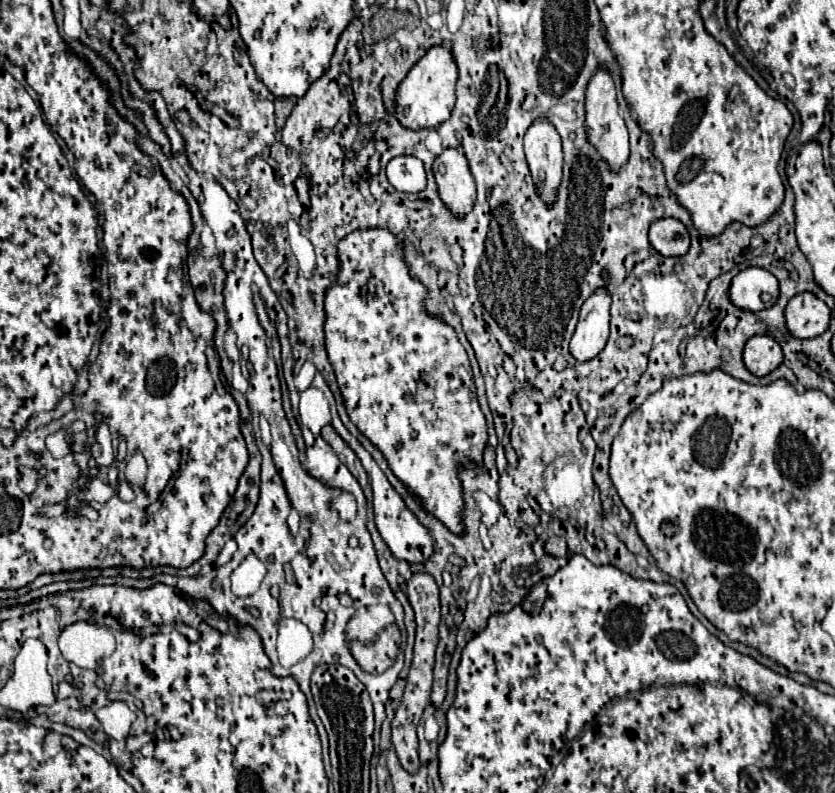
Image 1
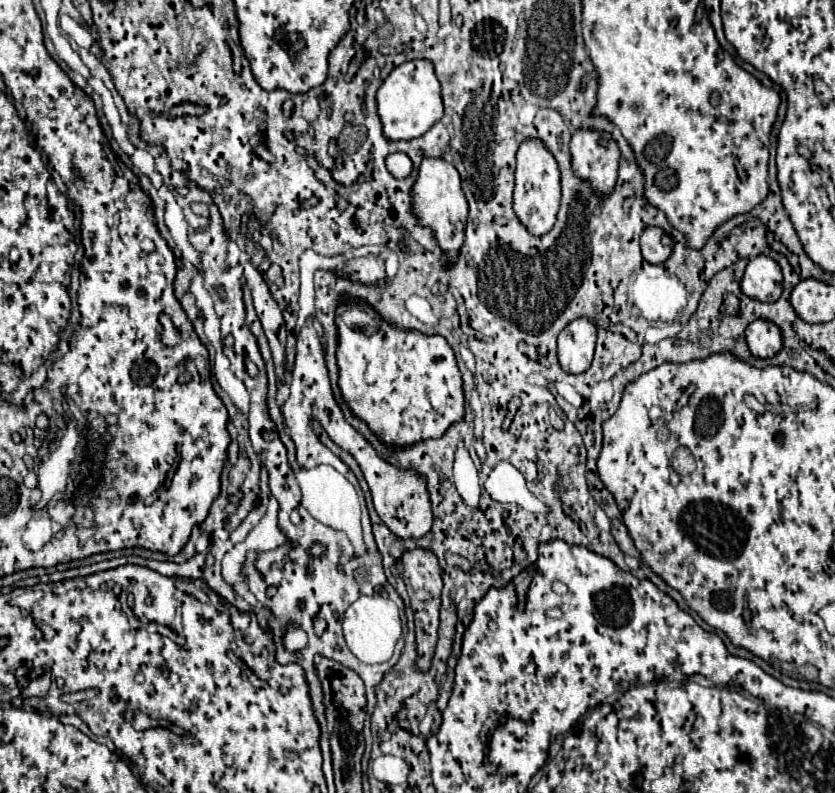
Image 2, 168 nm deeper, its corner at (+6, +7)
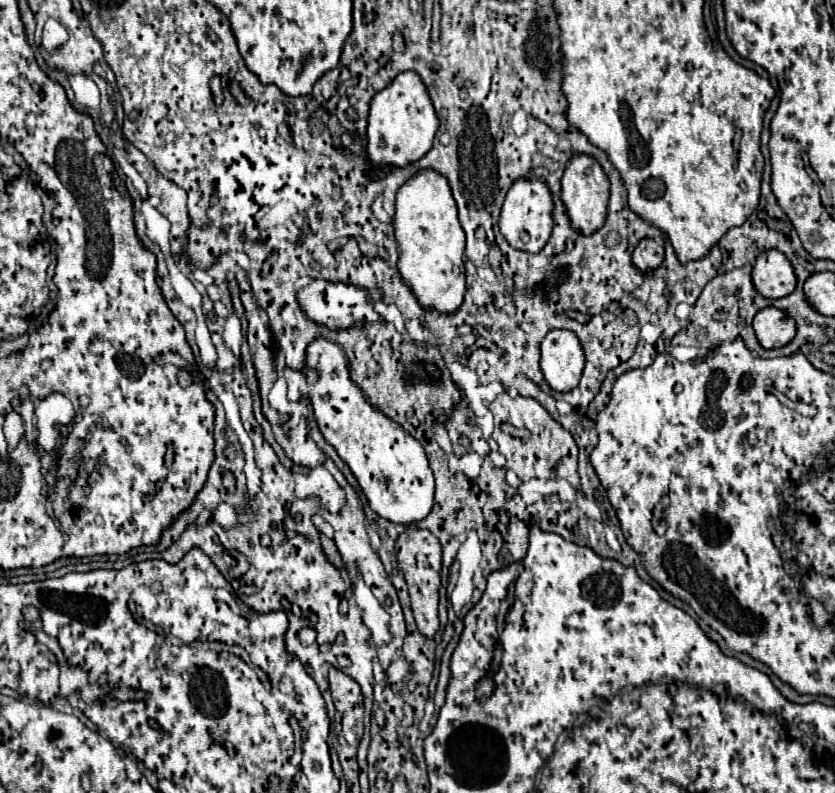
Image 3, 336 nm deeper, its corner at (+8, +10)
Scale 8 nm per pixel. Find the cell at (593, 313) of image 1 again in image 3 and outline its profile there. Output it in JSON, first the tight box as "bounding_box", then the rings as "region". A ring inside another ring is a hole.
{"bounding_box":[540,330,584,392],"region":[[[550,330],[540,344],[540,370],[556,392],[570,392],[578,386],[584,368],[584,350],[570,330]]]}

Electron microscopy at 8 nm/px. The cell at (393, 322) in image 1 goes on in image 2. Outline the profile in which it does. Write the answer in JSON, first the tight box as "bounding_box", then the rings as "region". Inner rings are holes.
{"bounding_box":[336,315,464,449],"region":[[[336,315],[338,387],[346,405],[388,449],[442,437],[450,425],[464,419],[462,373],[452,347],[442,335],[424,335],[382,317],[376,319],[378,329],[366,335],[360,329],[350,329]]]}

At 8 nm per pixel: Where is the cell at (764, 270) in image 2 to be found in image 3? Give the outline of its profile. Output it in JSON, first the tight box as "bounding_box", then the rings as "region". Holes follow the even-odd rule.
{"bounding_box":[752,250,796,298],"region":[[[768,250],[758,256],[752,280],[756,290],[766,298],[784,298],[796,288],[796,274],[790,260],[780,250]]]}

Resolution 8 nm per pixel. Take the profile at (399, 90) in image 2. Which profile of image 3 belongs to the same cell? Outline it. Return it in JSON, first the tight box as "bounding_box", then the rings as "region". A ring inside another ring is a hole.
{"bounding_box":[366,72,438,178],"region":[[[414,72],[398,74],[392,84],[378,92],[370,102],[370,118],[366,130],[366,160],[370,178],[382,178],[388,166],[404,168],[412,162],[418,162],[432,148],[436,130],[438,118],[420,76]],[[380,140],[386,142],[386,148],[380,148]]]}

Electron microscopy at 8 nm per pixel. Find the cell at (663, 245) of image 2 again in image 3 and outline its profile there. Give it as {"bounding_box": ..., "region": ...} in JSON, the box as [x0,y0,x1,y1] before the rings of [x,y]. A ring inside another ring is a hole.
{"bounding_box":[632,238,664,274],"region":[[[644,238],[644,240],[636,246],[636,250],[634,250],[634,254],[632,254],[632,264],[634,264],[636,270],[640,270],[642,274],[656,270],[656,268],[662,264],[662,260],[664,260],[664,248],[658,246],[658,244],[656,244],[654,240],[650,240],[650,238]]]}

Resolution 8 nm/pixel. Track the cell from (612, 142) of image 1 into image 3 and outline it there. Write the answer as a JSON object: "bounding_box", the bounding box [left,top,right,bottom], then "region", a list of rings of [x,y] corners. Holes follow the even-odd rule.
{"bounding_box":[560,154,610,234],"region":[[[586,154],[572,156],[572,160],[566,166],[564,176],[562,176],[560,200],[564,202],[564,210],[566,210],[566,214],[570,218],[570,226],[574,230],[580,230],[580,234],[594,234],[596,230],[600,230],[600,226],[604,226],[606,206],[608,206],[608,196],[610,196],[608,188],[610,188],[608,178],[594,158],[586,156]]]}

